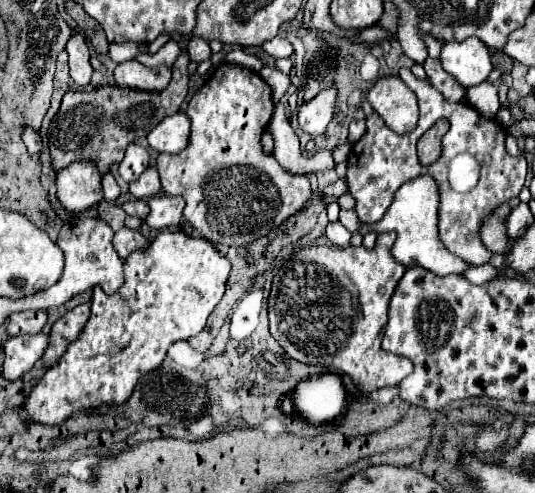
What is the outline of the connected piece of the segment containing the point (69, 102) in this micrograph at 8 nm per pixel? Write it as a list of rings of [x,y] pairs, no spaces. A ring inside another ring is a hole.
[[[186,52],[176,58],[172,64],[172,80],[162,92],[142,92],[120,86],[68,90],[46,134],[54,170],[62,170],[78,160],[88,160],[94,162],[102,174],[106,174],[110,166],[120,164],[130,142],[142,140],[158,122],[180,110],[188,92],[188,62],[190,58]]]

